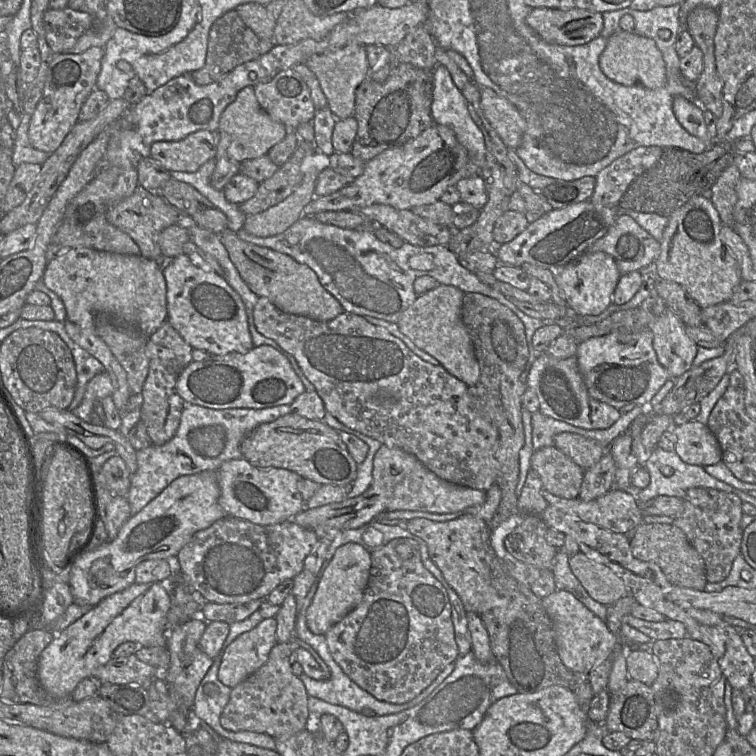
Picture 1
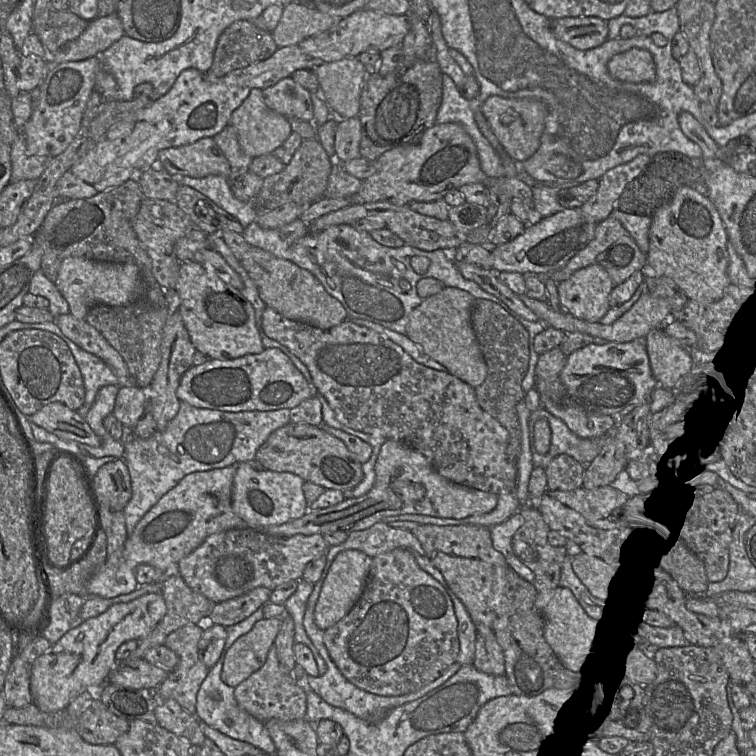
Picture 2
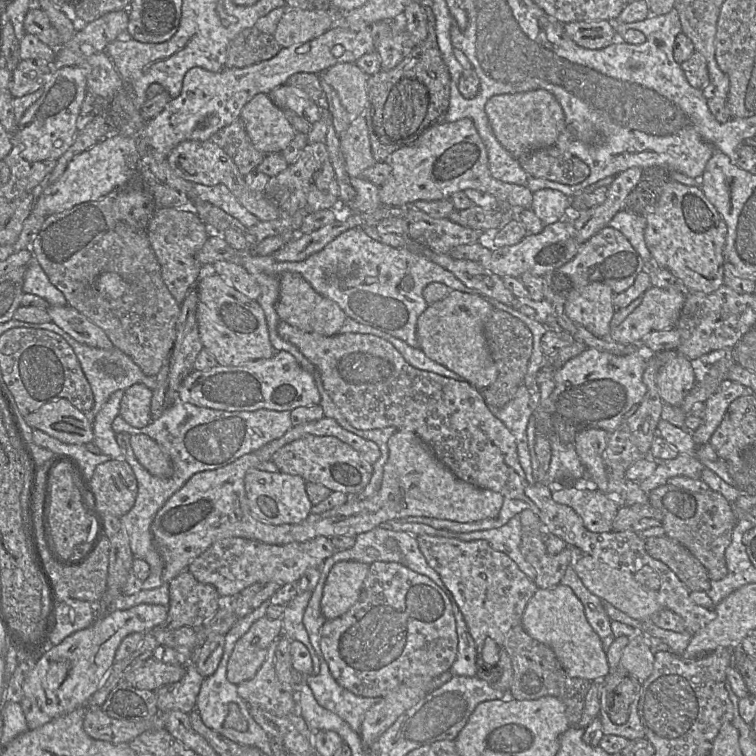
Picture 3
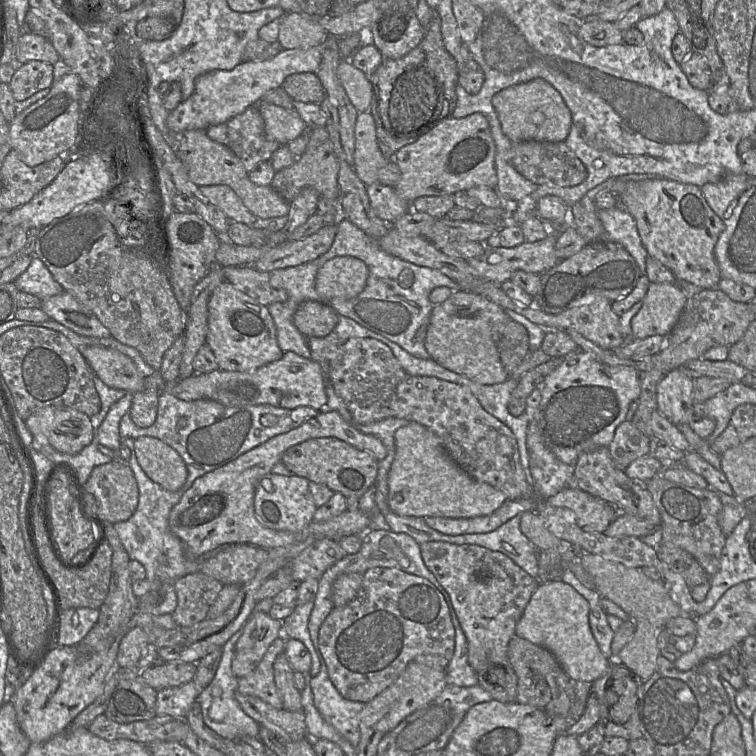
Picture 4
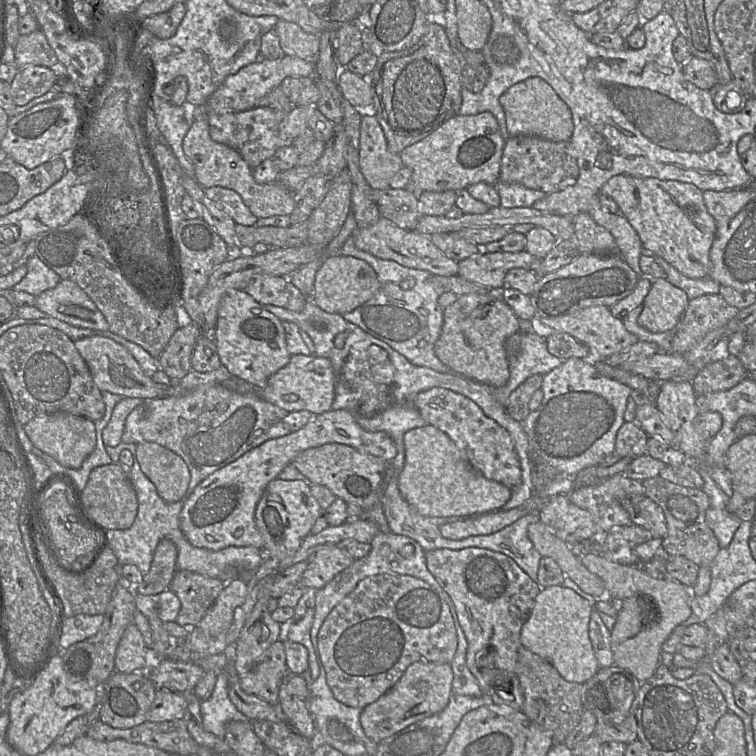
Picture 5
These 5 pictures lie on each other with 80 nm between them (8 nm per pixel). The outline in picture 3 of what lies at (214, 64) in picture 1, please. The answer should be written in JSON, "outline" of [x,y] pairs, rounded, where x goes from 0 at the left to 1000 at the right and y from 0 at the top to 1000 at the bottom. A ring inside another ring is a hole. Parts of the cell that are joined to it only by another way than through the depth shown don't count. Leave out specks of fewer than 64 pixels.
{"outline":[[[337,34],[325,37],[304,57],[300,67],[298,91],[323,90],[356,79],[366,73],[372,65],[373,62],[368,58],[361,46],[343,41]]]}

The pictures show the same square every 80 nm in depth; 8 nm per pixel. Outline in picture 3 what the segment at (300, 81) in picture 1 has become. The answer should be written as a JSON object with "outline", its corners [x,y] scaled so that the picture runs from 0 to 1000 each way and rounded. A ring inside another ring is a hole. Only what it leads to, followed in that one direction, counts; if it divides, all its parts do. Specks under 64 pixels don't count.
{"outline":[[[381,111],[360,119],[354,128],[368,143],[384,144],[410,164],[415,164],[426,153],[426,144],[421,136]]]}

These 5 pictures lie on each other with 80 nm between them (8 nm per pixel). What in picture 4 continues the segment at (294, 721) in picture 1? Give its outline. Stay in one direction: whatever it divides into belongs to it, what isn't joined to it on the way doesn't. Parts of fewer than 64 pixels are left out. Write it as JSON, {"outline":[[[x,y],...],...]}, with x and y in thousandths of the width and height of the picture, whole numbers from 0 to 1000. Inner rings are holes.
{"outline":[[[368,841],[354,856],[339,884],[325,894],[315,898],[313,914],[341,922],[366,938],[374,931],[362,899],[362,876],[376,862],[378,844]]]}

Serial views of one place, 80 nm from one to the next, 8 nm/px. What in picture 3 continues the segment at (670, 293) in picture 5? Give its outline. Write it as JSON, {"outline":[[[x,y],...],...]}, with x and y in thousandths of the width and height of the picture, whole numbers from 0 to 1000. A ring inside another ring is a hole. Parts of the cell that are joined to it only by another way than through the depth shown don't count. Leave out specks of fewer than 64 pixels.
{"outline":[[[861,378],[848,402],[803,447],[821,455],[843,455],[860,440],[894,433],[909,392],[892,382]]]}

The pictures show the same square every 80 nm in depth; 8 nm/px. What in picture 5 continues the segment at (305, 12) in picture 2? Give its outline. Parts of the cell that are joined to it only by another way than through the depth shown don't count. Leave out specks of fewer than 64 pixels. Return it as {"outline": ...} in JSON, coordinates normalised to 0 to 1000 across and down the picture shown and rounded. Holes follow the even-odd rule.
{"outline":[[[369,26],[364,40],[377,73],[392,74],[418,85],[423,65],[423,46],[403,42],[396,33]]]}

